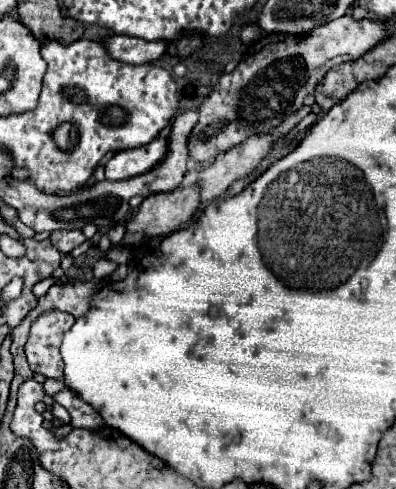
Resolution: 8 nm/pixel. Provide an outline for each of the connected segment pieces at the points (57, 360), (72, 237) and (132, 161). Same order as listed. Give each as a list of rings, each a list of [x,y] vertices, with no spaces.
[[[62,310],[44,312],[30,328],[26,342],[26,358],[34,372],[46,378],[62,378],[64,362],[60,356],[60,344],[66,330],[72,328],[76,318]]]
[[[56,230],[50,234],[50,242],[62,252],[68,254],[70,250],[74,250],[76,246],[80,246],[84,242],[84,234],[80,230]]]
[[[156,138],[146,146],[116,152],[106,164],[106,180],[128,180],[150,172],[164,160],[168,152],[168,138]]]

